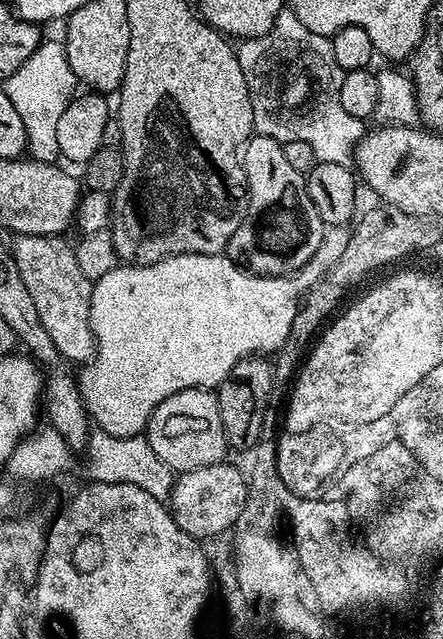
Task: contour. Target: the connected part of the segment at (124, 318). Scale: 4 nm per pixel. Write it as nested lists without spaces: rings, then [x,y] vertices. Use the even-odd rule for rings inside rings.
[[[176,253],[173,257],[154,262],[153,265],[117,264],[116,268],[106,271],[106,275],[102,275],[102,279],[98,279],[92,286],[90,323],[92,324],[92,333],[96,336],[96,355],[81,368],[84,370],[81,371],[80,375],[78,374],[80,393],[87,405],[89,418],[105,433],[112,436],[129,438],[143,434],[155,408],[168,396],[188,388],[215,390],[217,386],[225,384],[231,375],[231,369],[240,360],[259,353],[264,355],[275,354],[290,335],[290,327],[294,323],[297,308],[296,285],[292,282],[292,279],[287,276],[266,277],[253,275],[247,268],[241,267],[228,255]]]

